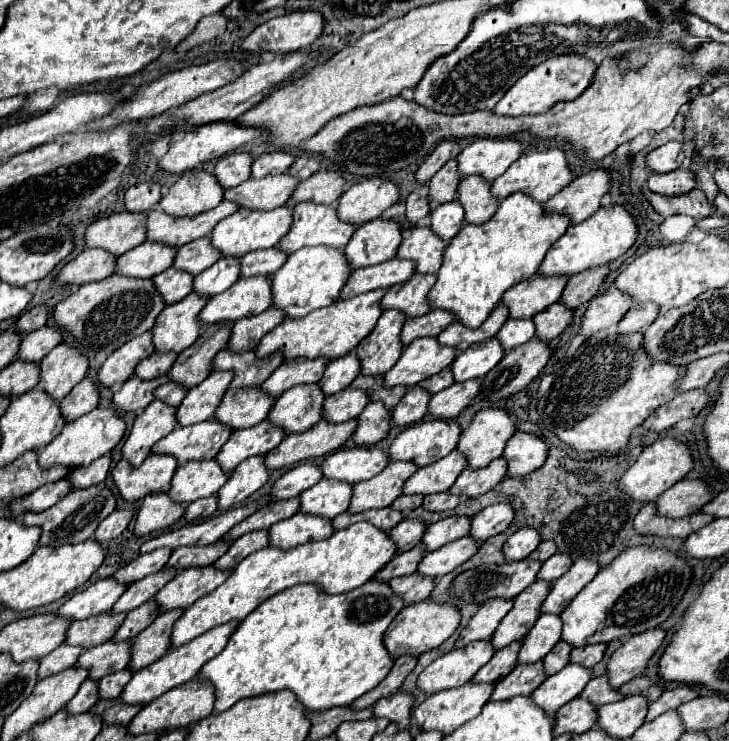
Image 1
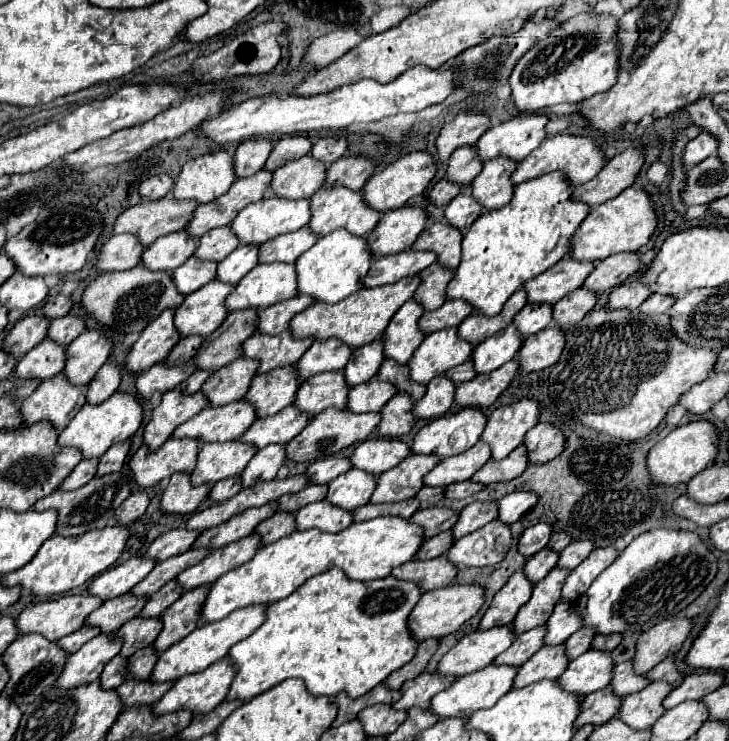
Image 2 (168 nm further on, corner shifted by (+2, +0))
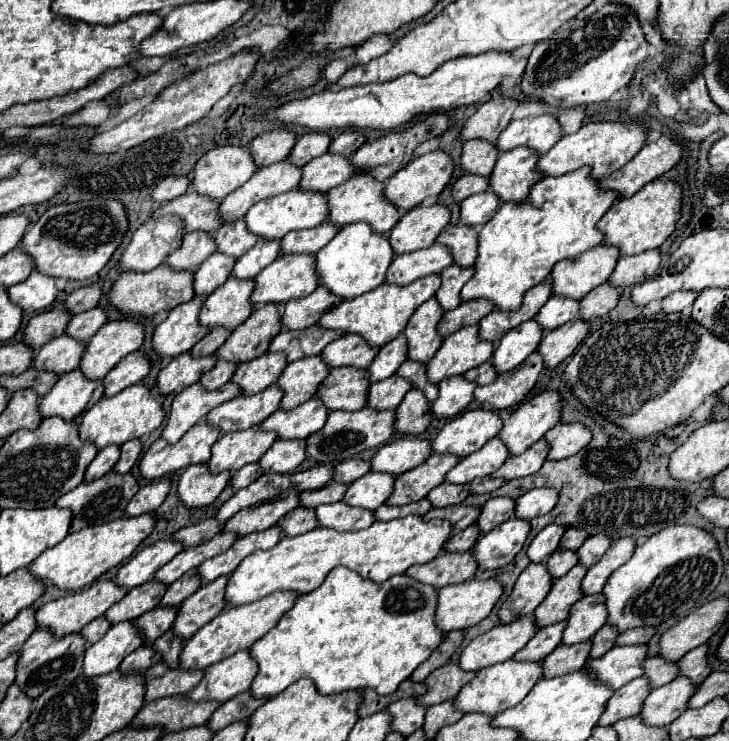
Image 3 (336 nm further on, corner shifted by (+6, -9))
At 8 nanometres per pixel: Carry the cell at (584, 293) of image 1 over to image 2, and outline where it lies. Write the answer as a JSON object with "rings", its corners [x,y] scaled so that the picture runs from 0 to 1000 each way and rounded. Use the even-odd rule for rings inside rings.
{"rings":[[[874,340],[841,343],[816,359],[816,364],[808,370],[800,386],[816,394],[830,394],[855,383],[860,375],[874,372],[882,364],[885,364],[885,354]]]}

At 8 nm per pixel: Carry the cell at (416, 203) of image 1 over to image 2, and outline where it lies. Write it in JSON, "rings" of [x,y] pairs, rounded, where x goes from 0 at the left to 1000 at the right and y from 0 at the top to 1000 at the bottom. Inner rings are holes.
{"rings":[[[608,240],[608,243],[602,243],[597,251],[594,251],[594,256],[588,259],[588,267],[591,267],[591,273],[597,273],[599,278],[613,278],[630,259],[635,259],[638,254],[646,254],[646,248],[624,248],[624,246],[619,246],[619,243],[613,243],[613,240]]]}

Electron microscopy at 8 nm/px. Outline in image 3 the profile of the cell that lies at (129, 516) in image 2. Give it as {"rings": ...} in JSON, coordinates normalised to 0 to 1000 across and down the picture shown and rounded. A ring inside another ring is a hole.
{"rings":[[[218,646],[218,649],[210,649],[210,652],[193,657],[188,663],[188,668],[177,676],[171,695],[174,698],[191,698],[196,692],[213,690],[224,679],[224,673],[229,671],[232,657],[235,657],[235,652],[229,646]]]}

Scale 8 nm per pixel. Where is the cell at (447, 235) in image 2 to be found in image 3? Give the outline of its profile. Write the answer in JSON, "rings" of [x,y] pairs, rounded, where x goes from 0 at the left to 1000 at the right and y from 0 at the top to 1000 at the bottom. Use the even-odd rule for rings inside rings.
{"rings":[[[630,301],[608,309],[597,328],[610,331],[619,339],[624,358],[646,360],[652,355],[652,325],[654,325],[654,309]]]}

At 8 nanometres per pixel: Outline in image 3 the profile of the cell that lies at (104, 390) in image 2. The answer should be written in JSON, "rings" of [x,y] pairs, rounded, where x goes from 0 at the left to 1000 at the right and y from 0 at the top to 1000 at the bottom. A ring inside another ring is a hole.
{"rings":[[[180,476],[169,482],[141,511],[141,536],[160,533],[177,520],[191,517],[204,503],[204,487],[193,476]]]}

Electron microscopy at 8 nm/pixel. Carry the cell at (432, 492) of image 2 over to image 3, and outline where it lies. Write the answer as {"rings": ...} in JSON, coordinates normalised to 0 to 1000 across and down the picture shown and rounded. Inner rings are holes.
{"rings":[[[605,652],[594,663],[588,663],[586,676],[594,684],[616,684],[616,682],[630,682],[641,671],[641,655],[619,655],[619,652]]]}

